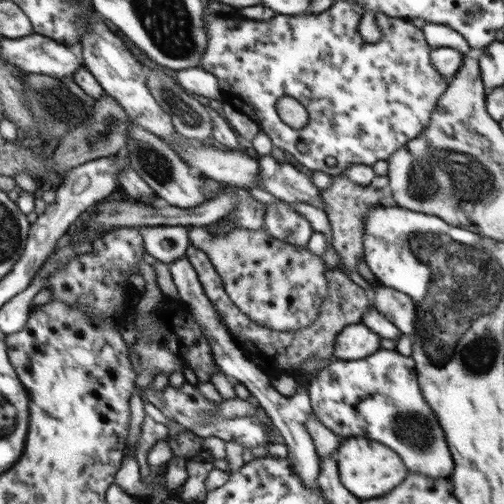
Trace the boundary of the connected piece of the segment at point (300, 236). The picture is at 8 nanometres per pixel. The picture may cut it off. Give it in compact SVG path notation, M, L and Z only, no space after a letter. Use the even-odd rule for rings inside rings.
M272 203L265 214L264 230L278 240L306 246L313 230L308 219L284 203Z

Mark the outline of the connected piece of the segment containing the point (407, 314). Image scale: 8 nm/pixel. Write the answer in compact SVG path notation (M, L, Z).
M382 283L372 285L374 292L373 306L400 330L403 335L413 336L416 331L416 305L415 300L409 294L399 290L388 288Z

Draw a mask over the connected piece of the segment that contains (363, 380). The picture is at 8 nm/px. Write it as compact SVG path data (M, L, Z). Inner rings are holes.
M381 348L359 360L324 362L309 380L307 390L313 413L341 440L366 436L390 446L412 472L440 478L452 474L452 453L439 420L422 397L411 357Z

